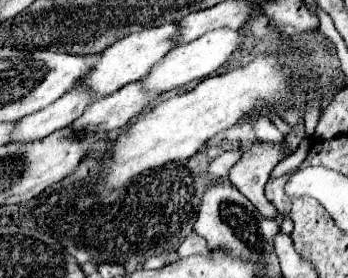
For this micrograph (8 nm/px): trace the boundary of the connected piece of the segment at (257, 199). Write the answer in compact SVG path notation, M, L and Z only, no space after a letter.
M254 142L252 148L230 168L230 182L260 210L264 216L276 216L276 208L264 196L264 184L272 168L286 156L284 148Z

